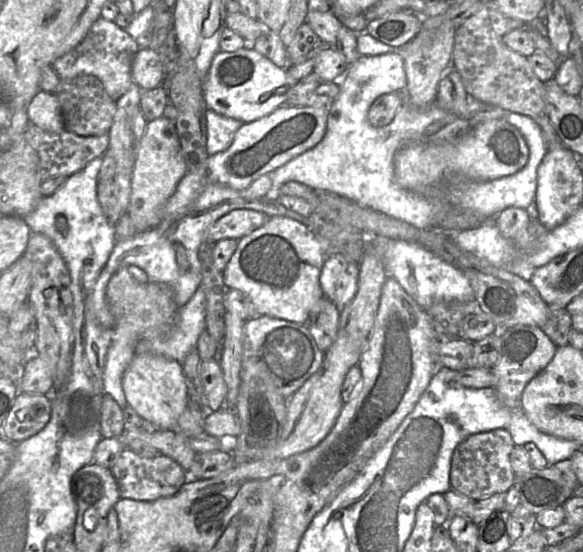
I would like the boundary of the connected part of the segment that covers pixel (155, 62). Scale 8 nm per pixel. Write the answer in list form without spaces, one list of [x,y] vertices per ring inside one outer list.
[[[140,48],[134,57],[131,74],[133,82],[141,90],[149,90],[164,83],[164,68],[157,52]]]

